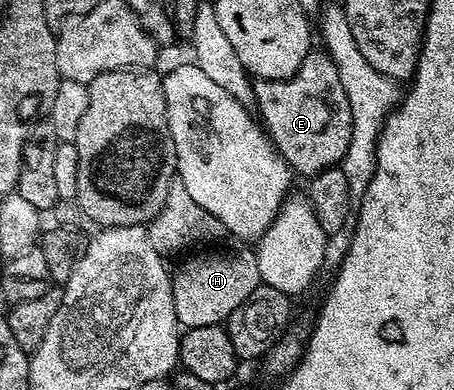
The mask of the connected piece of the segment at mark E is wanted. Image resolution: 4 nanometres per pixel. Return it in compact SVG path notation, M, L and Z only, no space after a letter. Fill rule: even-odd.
M312 51L301 63L301 67L291 77L285 79L262 79L254 82L255 109L261 118L262 128L265 130L274 150L286 161L287 166L296 174L304 173L307 179L326 169L334 169L340 164L349 149L351 119L349 101L345 90L338 79L337 64L326 51Z

